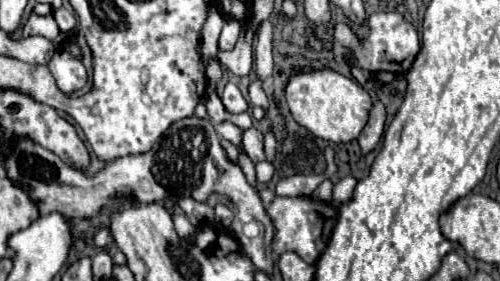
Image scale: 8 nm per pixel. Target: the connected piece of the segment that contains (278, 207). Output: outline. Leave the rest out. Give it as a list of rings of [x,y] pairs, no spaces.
[[[299,196],[299,198],[275,198],[273,204],[267,208],[267,214],[273,220],[273,228],[275,228],[271,250],[275,254],[283,254],[283,252],[291,250],[291,252],[299,254],[307,264],[317,264],[319,256],[323,254],[323,250],[327,246],[331,230],[335,226],[337,210],[333,206],[321,204],[321,202],[311,204],[311,198]]]

